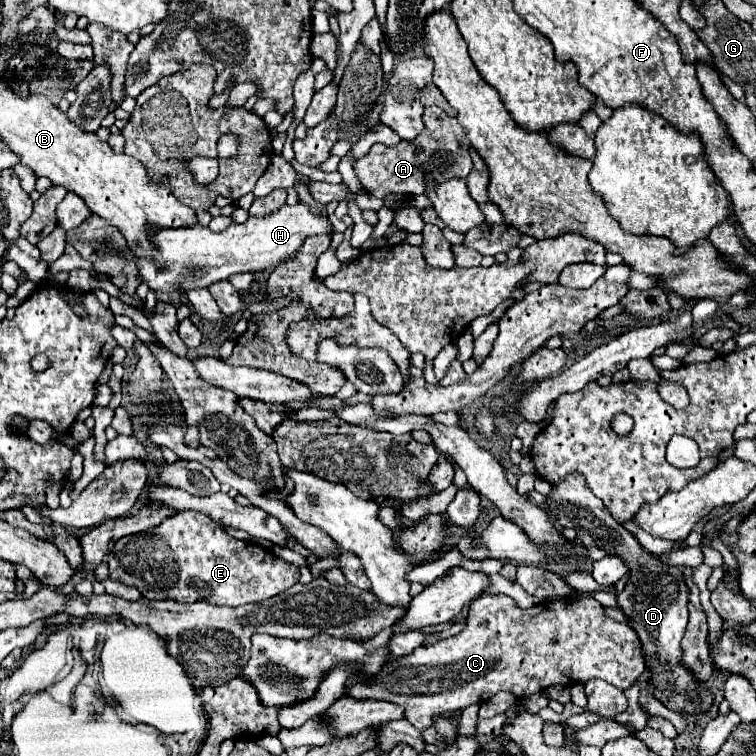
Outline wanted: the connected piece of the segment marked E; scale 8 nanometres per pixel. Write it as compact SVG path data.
M181 511L149 531L121 537L109 551L107 565L109 565L109 579L133 585L141 591L141 595L149 599L173 599L177 603L207 601L211 605L229 605L229 607L239 607L245 603L263 601L273 595L279 595L289 587L293 587L301 577L299 567L285 563L283 559L275 557L269 549L253 541L241 541L227 535L221 527L217 527L217 523L213 523L213 519L209 519L209 515L201 515L199 511Z

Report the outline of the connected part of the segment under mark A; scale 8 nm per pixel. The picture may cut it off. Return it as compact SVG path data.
M427 107L423 111L423 123L425 131L417 135L417 139L409 143L401 141L395 147L375 143L365 157L355 161L357 179L369 195L385 199L393 193L403 199L409 199L413 195L425 193L425 187L429 183L441 183L441 179L449 179L449 175L467 179L469 171L473 169L473 161L469 155L471 143L469 139L465 139L465 131L457 123L457 117L445 115L445 111L441 111L439 107Z

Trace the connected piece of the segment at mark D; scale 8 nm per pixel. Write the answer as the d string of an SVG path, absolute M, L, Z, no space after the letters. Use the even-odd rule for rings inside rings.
M569 473L559 483L551 483L553 491L547 497L545 509L547 513L559 521L563 527L575 529L581 545L585 547L601 547L607 549L611 555L619 555L625 559L629 569L633 571L625 589L617 595L617 603L627 617L629 627L635 629L641 641L641 651L645 665L649 669L649 683L655 689L655 699L659 699L667 709L683 715L699 715L709 713L713 705L713 693L705 683L697 683L685 667L681 667L681 639L683 629L687 627L687 599L689 589L683 583L683 577L677 569L663 565L651 553L647 553L639 541L629 533L623 525L619 525L601 499L597 499L583 475Z

